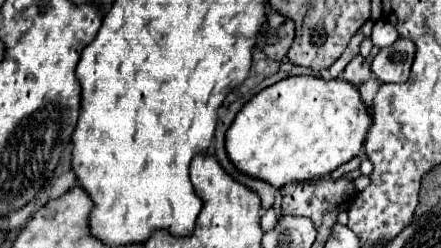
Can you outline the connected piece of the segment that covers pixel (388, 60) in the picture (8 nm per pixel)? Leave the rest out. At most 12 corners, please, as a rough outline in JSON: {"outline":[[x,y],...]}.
{"outline":[[400,37],[372,61],[384,83],[404,83],[416,45]]}

